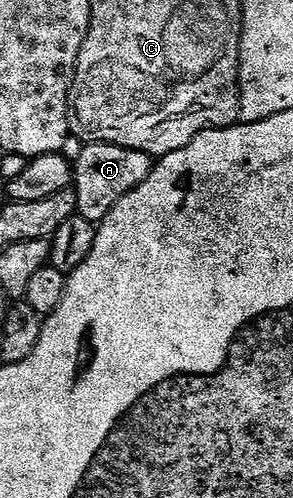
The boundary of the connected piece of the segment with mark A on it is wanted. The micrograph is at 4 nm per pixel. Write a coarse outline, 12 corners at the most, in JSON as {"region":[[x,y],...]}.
{"region":[[86,144],[73,164],[76,215],[100,225],[153,173],[154,157]]}

